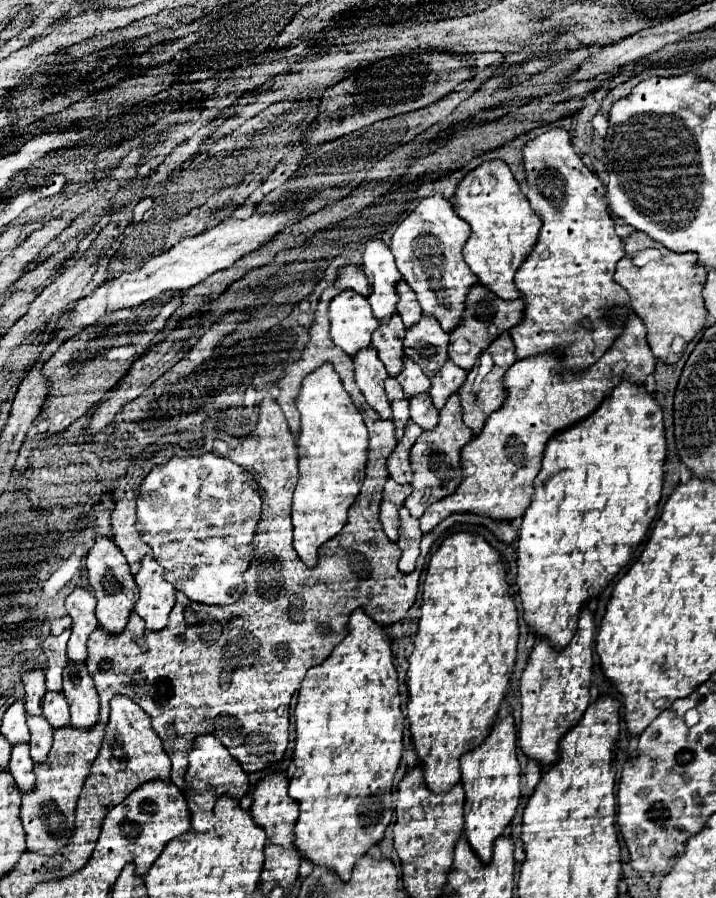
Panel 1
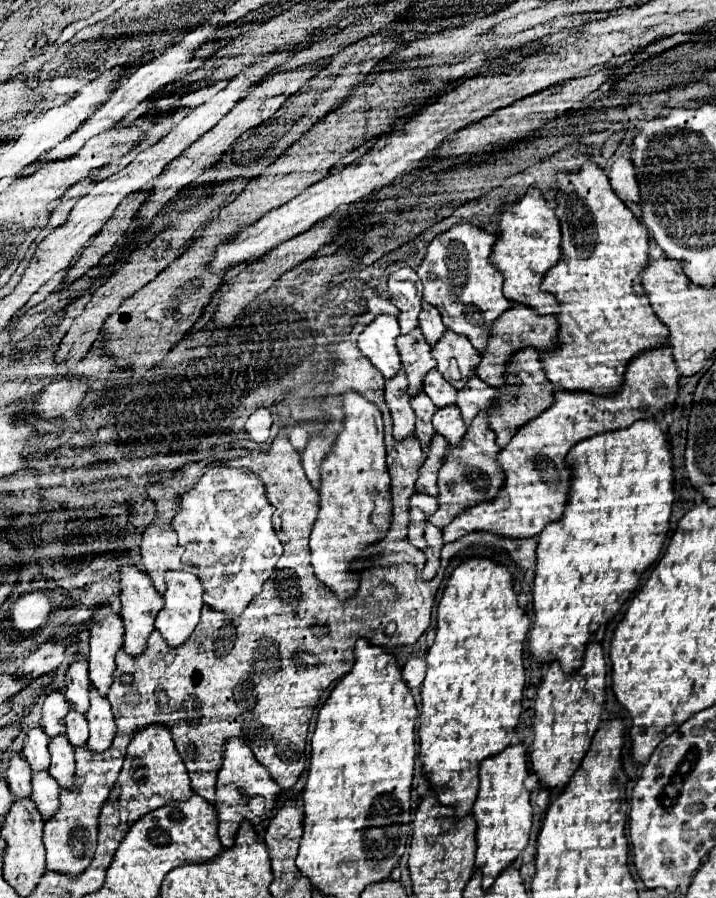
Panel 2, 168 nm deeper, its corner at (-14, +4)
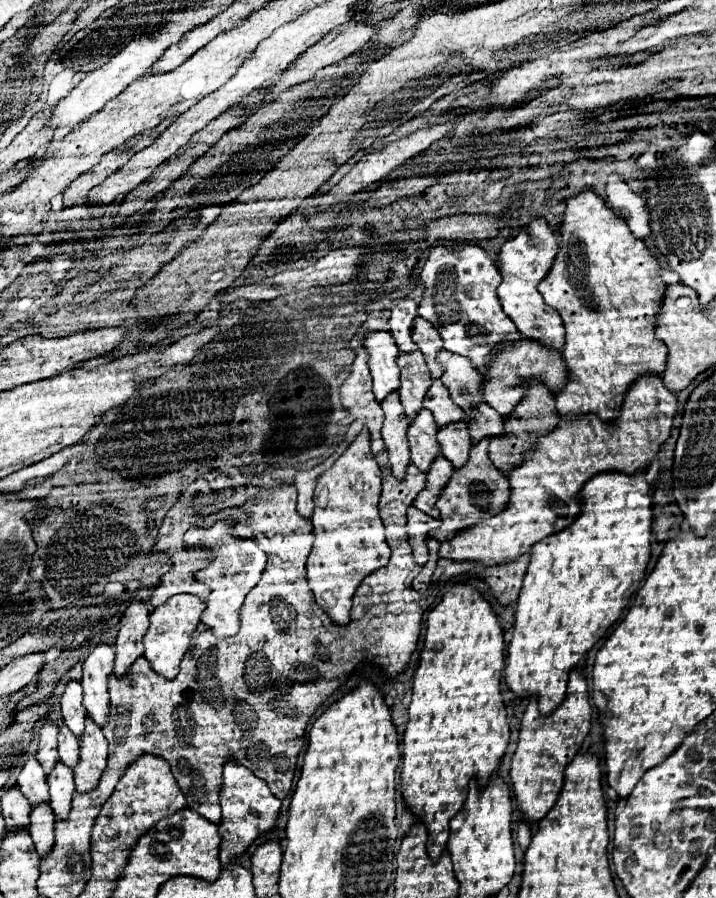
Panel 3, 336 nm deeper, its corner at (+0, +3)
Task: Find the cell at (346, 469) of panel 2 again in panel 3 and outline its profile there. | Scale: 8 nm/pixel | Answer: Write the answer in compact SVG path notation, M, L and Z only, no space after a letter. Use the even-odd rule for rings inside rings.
M362 429L346 453L316 483L316 509L312 515L316 541L306 563L308 587L316 603L336 625L348 625L352 597L364 577L390 561L390 547L378 515L380 475L382 471L370 451L370 433Z

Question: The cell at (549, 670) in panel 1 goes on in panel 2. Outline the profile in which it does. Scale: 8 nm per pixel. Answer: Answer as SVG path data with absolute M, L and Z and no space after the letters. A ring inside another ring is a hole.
M592 640L586 646L584 662L576 672L566 674L558 660L550 662L548 672L544 674L536 704L534 704L534 742L530 752L532 770L540 776L542 784L552 792L560 792L568 784L570 776L578 770L586 750L590 748L592 736L600 726L602 704L604 704L604 686L606 686L606 660L602 654L602 644Z

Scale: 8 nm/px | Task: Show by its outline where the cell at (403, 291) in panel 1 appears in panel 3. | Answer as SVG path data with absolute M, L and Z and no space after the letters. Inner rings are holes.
M416 317L414 329L412 329L412 339L424 353L426 363L432 369L432 379L440 379L442 367L438 365L436 355L442 351L442 341L440 341L440 333L436 333L436 327L432 323L424 321L422 317Z

